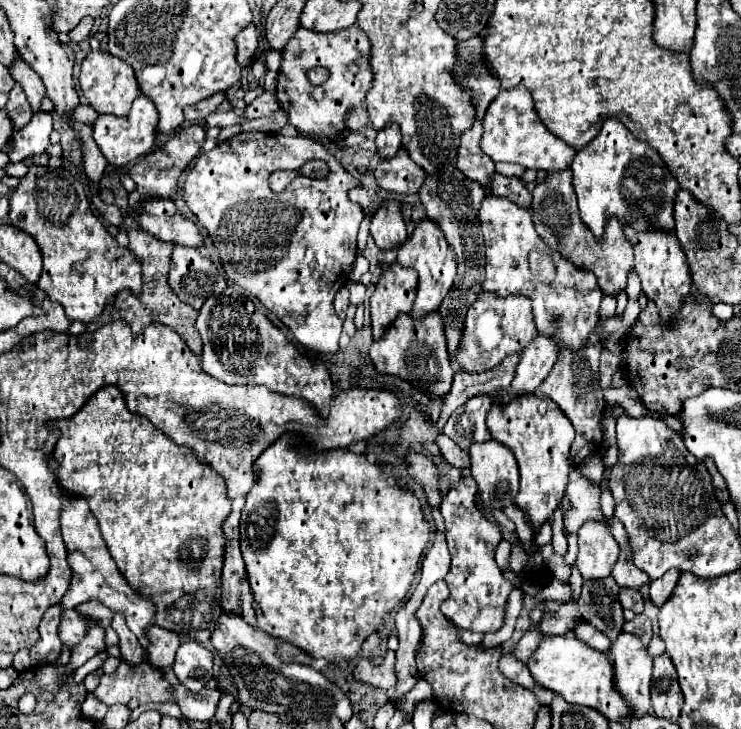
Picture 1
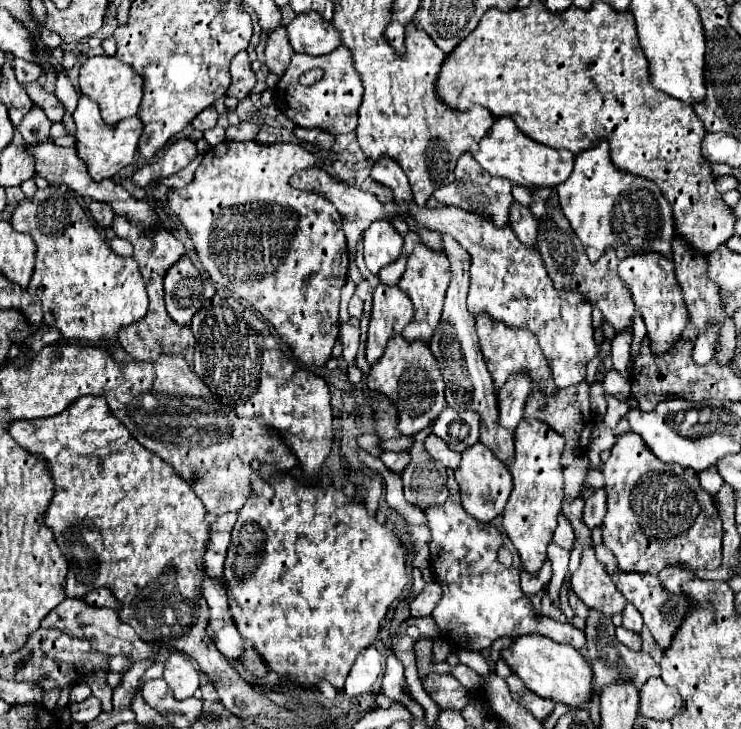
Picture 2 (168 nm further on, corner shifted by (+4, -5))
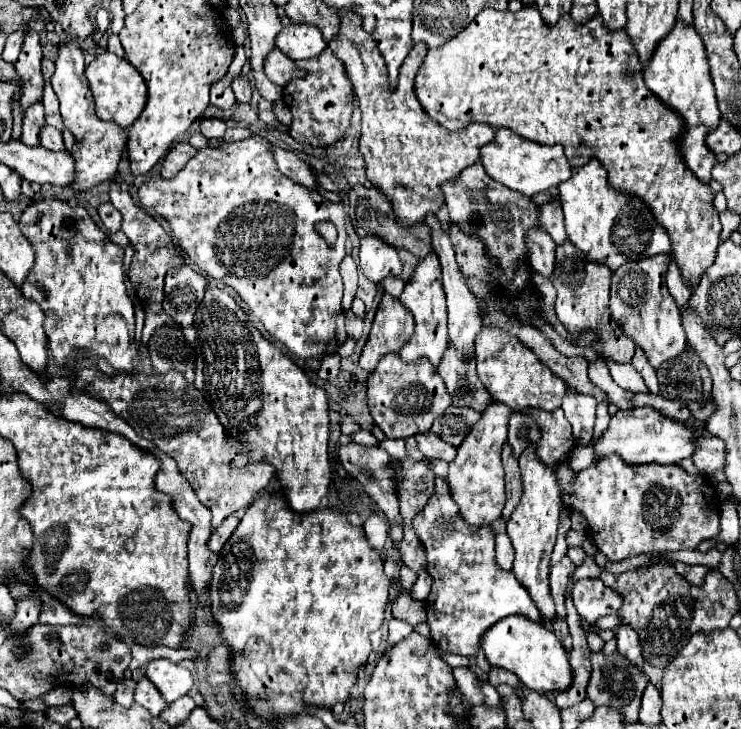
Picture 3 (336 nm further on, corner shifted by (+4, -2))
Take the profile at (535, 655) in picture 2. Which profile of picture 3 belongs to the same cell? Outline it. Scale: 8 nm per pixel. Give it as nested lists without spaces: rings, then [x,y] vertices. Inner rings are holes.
[[[509,616],[507,620],[499,620],[499,624],[495,624],[495,628],[491,628],[491,632],[483,638],[481,648],[491,666],[513,672],[523,686],[539,694],[565,692],[573,684],[573,668],[563,642],[555,636],[555,632],[547,630],[547,626],[531,624],[525,616]]]

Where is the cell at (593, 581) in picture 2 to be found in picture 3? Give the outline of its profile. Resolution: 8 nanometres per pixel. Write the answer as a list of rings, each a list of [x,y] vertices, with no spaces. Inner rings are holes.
[[[601,578],[577,580],[573,584],[571,598],[579,616],[587,622],[597,622],[601,616],[615,614],[623,606],[623,596],[603,584]]]

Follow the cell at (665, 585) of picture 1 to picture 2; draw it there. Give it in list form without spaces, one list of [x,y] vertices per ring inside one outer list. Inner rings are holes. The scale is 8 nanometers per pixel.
[[[665,567],[659,573],[661,583],[667,587],[667,591],[671,593],[681,593],[681,583],[687,579],[693,579],[695,575],[689,569],[679,569],[679,567]]]

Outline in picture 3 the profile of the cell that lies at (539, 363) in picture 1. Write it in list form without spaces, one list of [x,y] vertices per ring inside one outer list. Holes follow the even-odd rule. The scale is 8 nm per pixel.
[[[493,402],[483,412],[481,420],[479,420],[479,424],[475,424],[473,432],[457,448],[459,450],[457,458],[449,464],[447,484],[449,484],[451,496],[457,502],[461,516],[473,526],[491,524],[503,512],[507,494],[505,494],[505,480],[503,480],[501,448],[507,440],[507,426],[509,426],[511,412],[513,410],[507,404]]]

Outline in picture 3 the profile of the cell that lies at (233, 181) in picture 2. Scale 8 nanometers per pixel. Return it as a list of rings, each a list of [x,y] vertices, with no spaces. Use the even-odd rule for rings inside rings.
[[[253,134],[253,136],[249,136],[245,140],[239,140],[239,142],[221,144],[219,148],[201,148],[201,150],[197,150],[197,154],[187,162],[187,166],[175,178],[171,178],[171,180],[165,180],[165,178],[145,180],[139,186],[137,194],[139,194],[139,202],[145,208],[155,210],[157,214],[161,214],[171,224],[173,238],[181,246],[181,252],[185,252],[189,256],[189,262],[193,262],[195,266],[199,266],[203,274],[219,280],[221,284],[231,286],[241,296],[241,300],[249,306],[249,310],[253,312],[253,316],[263,322],[263,326],[267,328],[267,332],[275,340],[279,340],[281,344],[285,344],[295,356],[299,356],[299,358],[319,358],[319,356],[337,352],[337,348],[339,348],[339,344],[337,344],[337,318],[339,316],[341,316],[341,324],[343,324],[343,308],[341,308],[343,282],[341,282],[341,274],[339,274],[339,264],[345,258],[345,206],[343,204],[335,204],[335,202],[323,198],[319,192],[307,190],[307,188],[295,184],[293,180],[289,180],[287,176],[283,176],[277,170],[277,164],[275,164],[275,158],[273,158],[273,146],[271,146],[271,142],[267,138],[263,138],[259,134]],[[319,222],[331,222],[331,224],[335,224],[339,236],[337,236],[337,242],[335,242],[333,248],[317,232],[317,224]]]

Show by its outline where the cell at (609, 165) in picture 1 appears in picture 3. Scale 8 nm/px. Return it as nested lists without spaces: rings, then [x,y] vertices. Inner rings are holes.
[[[591,158],[585,166],[573,168],[571,178],[559,186],[559,200],[565,214],[567,236],[575,246],[579,246],[587,260],[617,270],[625,262],[653,254],[671,256],[669,234],[655,220],[651,208],[639,196],[627,196],[613,188],[607,180],[607,170],[599,164],[599,160]]]

